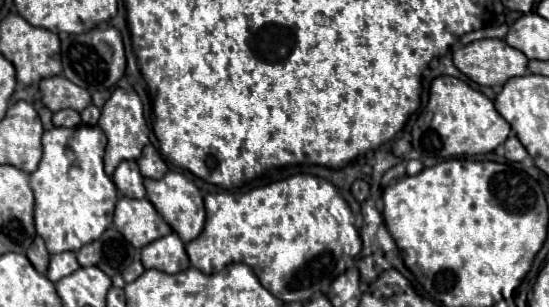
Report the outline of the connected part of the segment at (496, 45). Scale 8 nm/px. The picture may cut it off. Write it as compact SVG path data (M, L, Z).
M489 38L489 40L477 40L477 42L471 42L467 46L457 48L453 52L453 62L473 82L477 82L481 86L497 86L497 84L505 84L509 78L523 76L527 72L527 62L529 60L523 52L511 48L505 40Z

